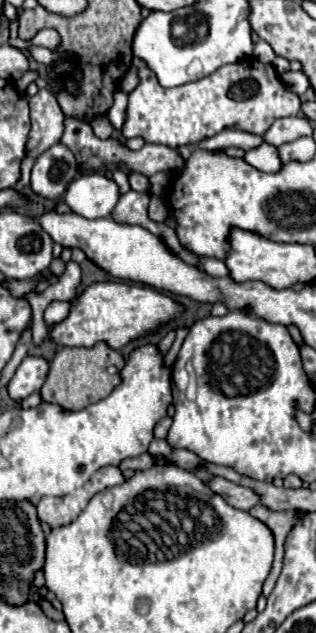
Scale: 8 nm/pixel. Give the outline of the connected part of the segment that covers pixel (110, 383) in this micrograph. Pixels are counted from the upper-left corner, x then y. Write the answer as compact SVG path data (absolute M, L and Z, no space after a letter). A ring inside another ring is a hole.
M100 341L94 347L62 347L50 365L48 377L42 387L42 399L48 403L58 403L64 409L76 411L90 403L96 403L112 393L116 385L120 385L120 371L124 367L124 357L114 351L108 343Z

